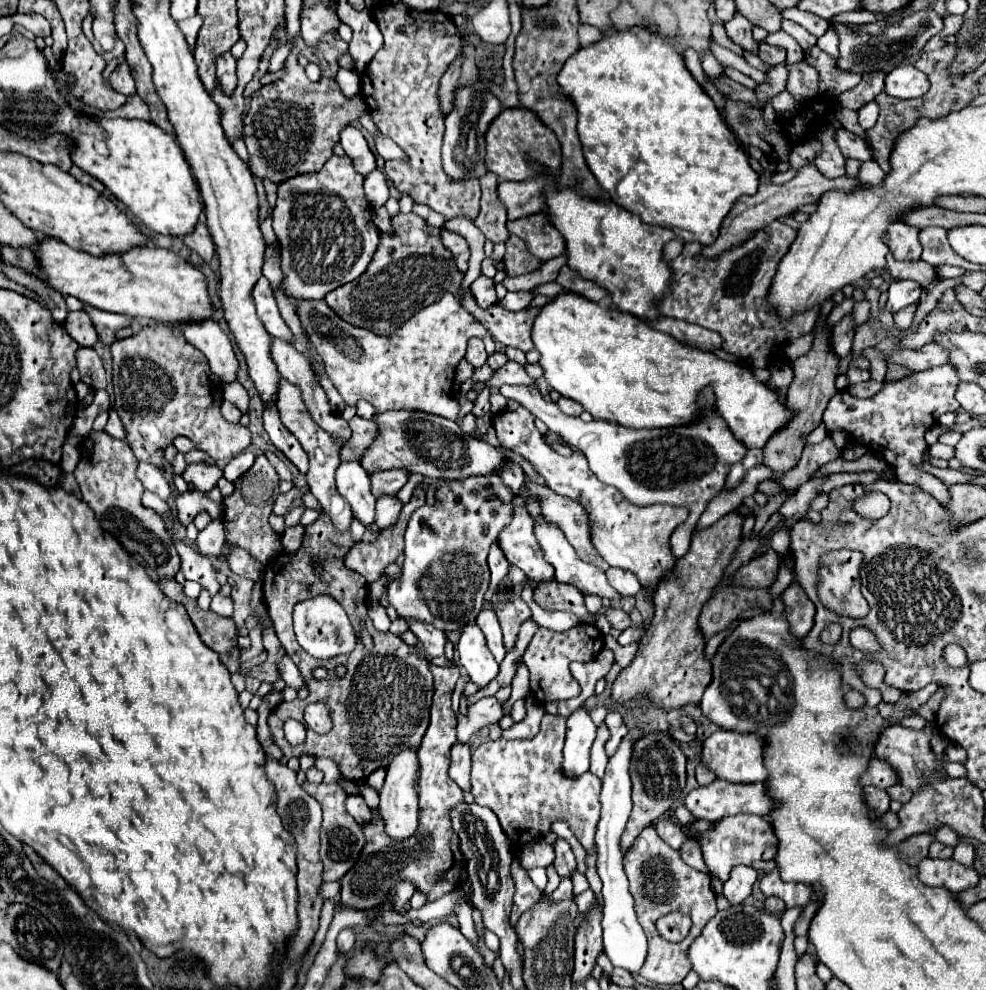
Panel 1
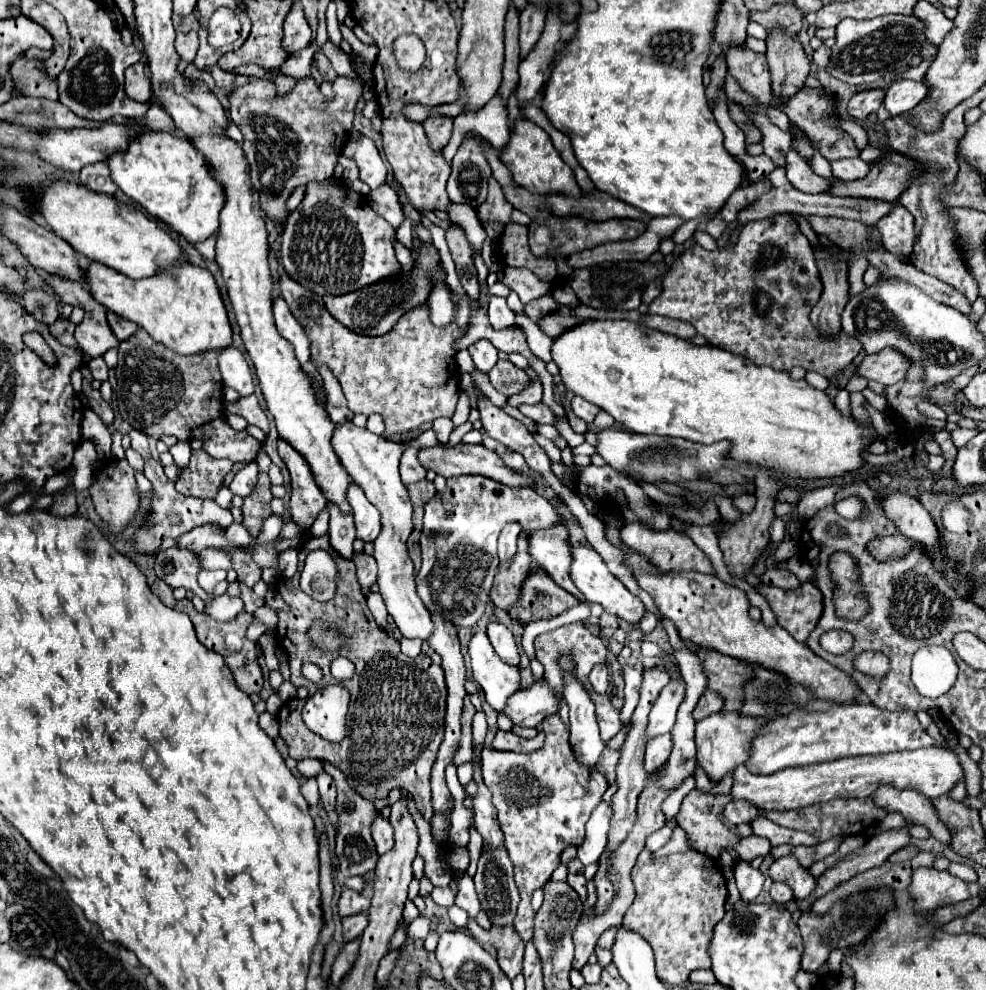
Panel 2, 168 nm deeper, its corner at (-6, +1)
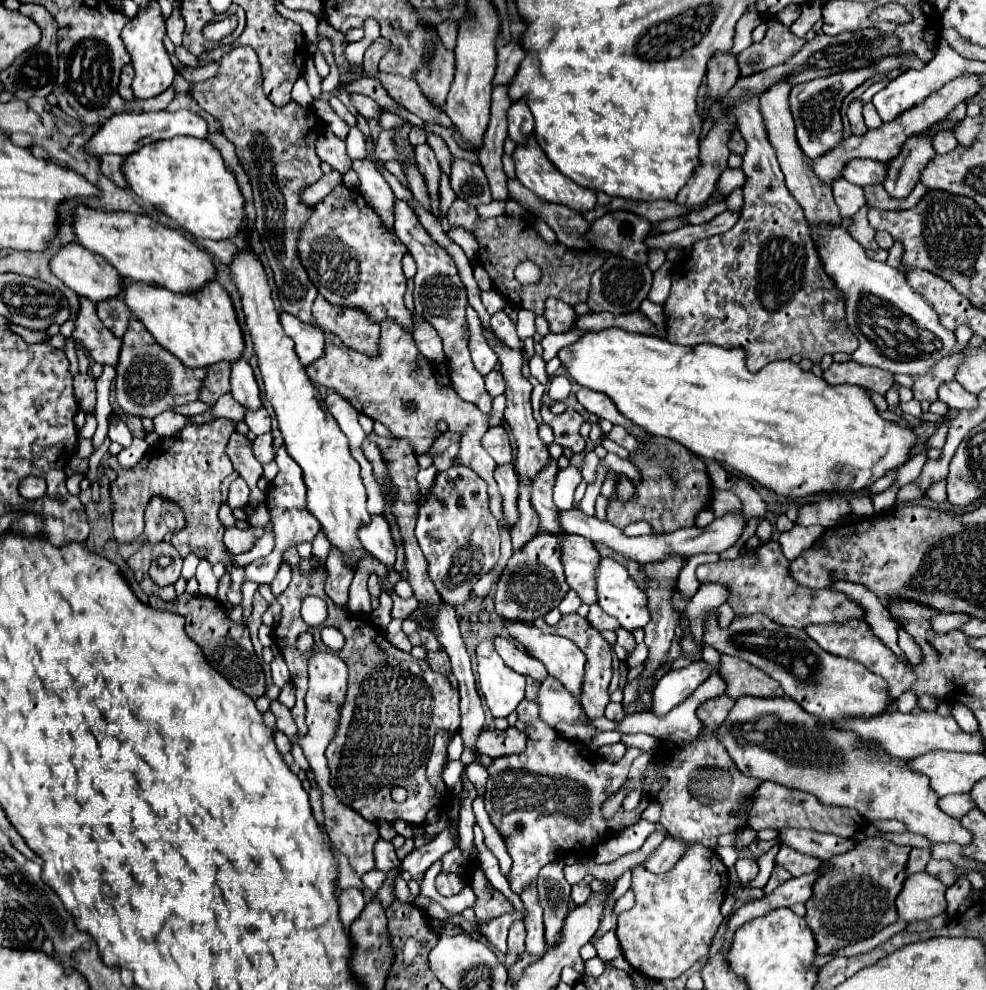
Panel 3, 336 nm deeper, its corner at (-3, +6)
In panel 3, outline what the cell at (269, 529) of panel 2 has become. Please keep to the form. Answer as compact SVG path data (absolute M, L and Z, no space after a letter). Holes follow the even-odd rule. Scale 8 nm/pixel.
M237 527L227 529L227 531L225 531L225 537L223 537L225 551L231 553L231 555L249 551L251 545L253 545L253 541L257 541L261 535L263 535L263 529L253 529L253 527L247 529L247 531L241 531L241 529L237 529Z

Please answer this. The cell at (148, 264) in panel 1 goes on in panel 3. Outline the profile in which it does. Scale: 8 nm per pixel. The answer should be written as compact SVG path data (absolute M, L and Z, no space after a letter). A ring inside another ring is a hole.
M127 281L123 299L131 313L155 337L155 341L191 369L211 367L219 361L233 363L239 361L245 351L243 331L239 327L231 297L217 281L207 283L205 289L195 295L181 295L163 287Z

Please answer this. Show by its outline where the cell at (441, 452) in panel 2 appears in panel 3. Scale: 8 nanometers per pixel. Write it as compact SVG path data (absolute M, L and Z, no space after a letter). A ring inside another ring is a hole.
M553 459L551 465L549 465L545 471L541 471L541 473L535 477L535 481L529 485L533 507L535 507L537 513L539 513L539 531L549 533L549 535L565 533L565 531L559 527L559 521L557 521L559 509L557 509L555 503L553 503L555 477L557 477L557 461Z

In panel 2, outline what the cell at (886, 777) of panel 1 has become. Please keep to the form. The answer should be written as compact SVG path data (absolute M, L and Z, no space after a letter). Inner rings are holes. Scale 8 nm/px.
M918 748L912 752L896 752L896 754L872 754L872 756L852 756L840 758L824 764L810 764L798 768L786 768L770 776L750 774L746 768L738 766L734 770L732 784L732 800L746 800L754 804L758 810L796 810L804 806L822 804L834 798L866 798L880 786L908 788L926 794L928 798L936 798L946 794L956 782L964 776L958 758L948 748Z

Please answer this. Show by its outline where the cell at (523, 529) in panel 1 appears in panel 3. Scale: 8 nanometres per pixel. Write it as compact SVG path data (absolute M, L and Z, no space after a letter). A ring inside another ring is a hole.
M563 535L557 539L561 543L561 551L563 551L561 559L569 587L577 591L583 603L587 605L597 603L597 591L595 591L597 583L593 581L593 577L595 577L597 561L601 561L599 551L589 539L579 535Z

